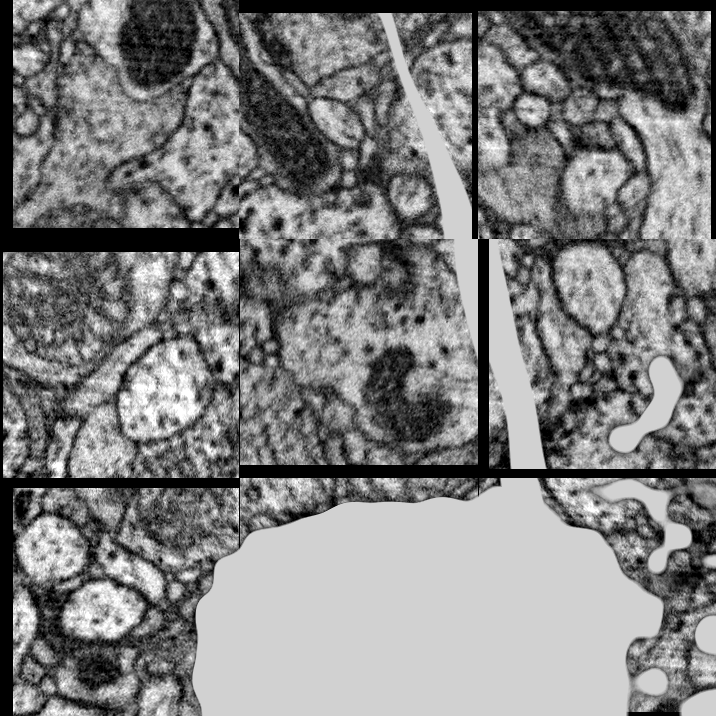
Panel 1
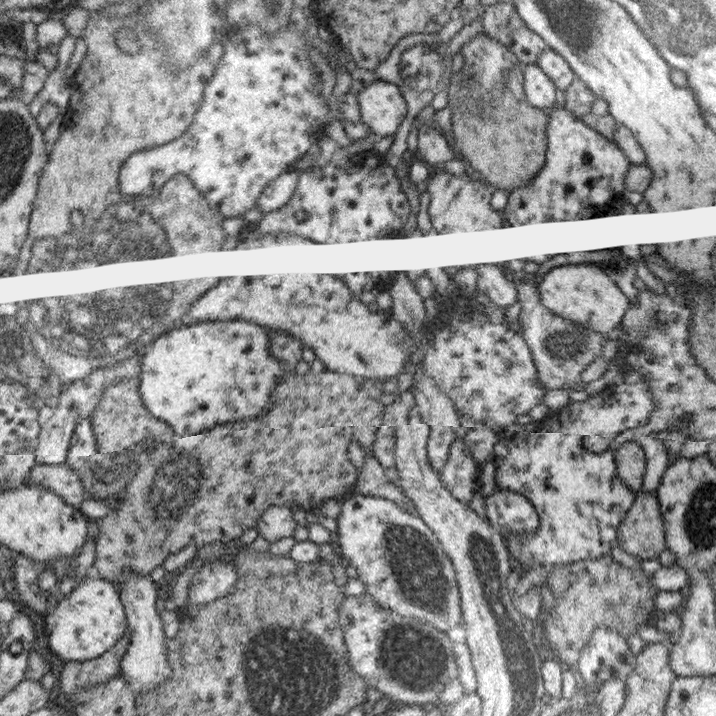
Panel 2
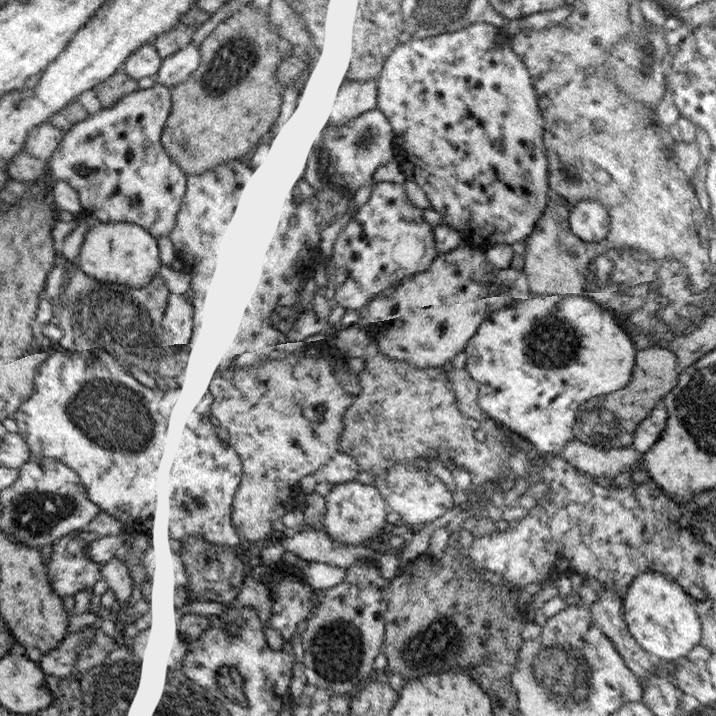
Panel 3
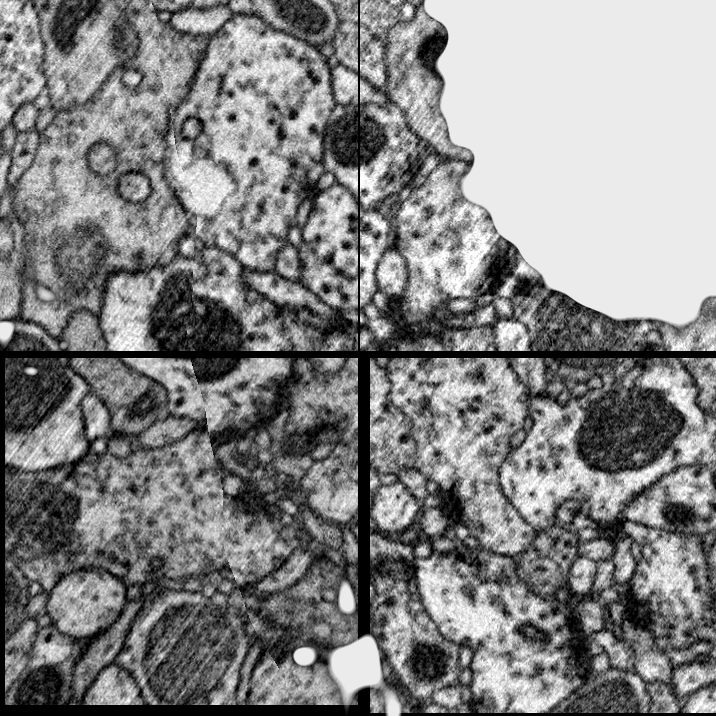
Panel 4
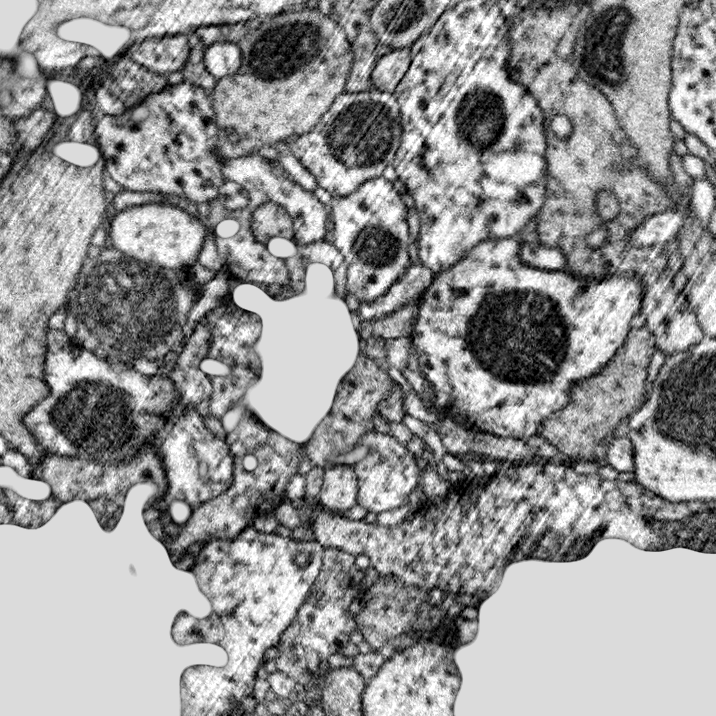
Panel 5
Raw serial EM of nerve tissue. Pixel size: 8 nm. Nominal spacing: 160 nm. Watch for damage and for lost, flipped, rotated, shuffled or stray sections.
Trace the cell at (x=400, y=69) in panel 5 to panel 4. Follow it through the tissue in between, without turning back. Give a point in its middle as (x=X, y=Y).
(x=348, y=89)

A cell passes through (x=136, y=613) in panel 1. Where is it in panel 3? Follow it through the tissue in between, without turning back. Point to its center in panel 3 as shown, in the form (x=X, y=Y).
(x=661, y=616)

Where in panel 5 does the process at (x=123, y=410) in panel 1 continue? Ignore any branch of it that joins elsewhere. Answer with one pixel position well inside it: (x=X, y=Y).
(x=497, y=343)

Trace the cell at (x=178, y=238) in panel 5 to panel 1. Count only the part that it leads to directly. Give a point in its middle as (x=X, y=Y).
(x=588, y=282)

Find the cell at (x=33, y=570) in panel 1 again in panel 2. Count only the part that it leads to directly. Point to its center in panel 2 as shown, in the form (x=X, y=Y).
(x=28, y=520)

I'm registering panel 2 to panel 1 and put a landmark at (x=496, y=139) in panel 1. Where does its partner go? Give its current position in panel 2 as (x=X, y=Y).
(x=510, y=122)

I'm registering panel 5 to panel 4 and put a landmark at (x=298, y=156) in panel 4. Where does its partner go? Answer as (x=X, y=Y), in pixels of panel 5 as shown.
(x=421, y=146)

